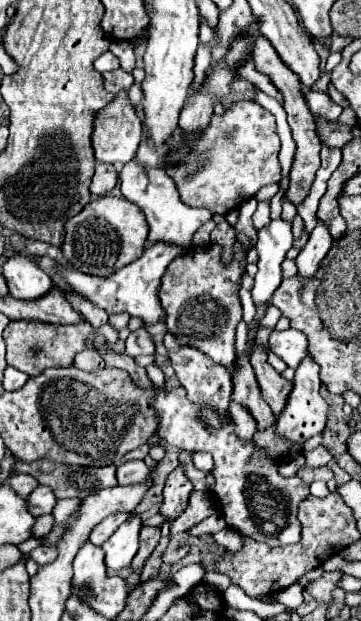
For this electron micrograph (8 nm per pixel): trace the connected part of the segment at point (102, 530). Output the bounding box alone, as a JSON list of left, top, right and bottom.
[90,514,130,546]

